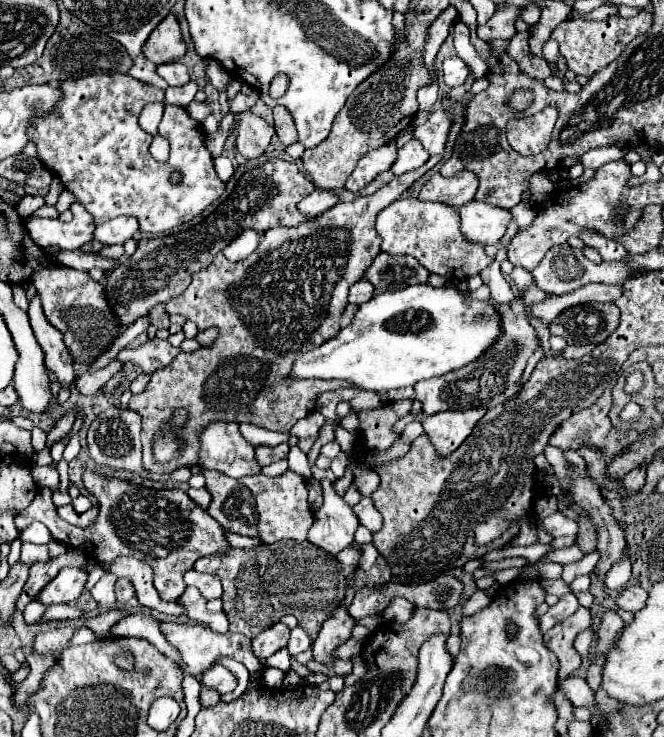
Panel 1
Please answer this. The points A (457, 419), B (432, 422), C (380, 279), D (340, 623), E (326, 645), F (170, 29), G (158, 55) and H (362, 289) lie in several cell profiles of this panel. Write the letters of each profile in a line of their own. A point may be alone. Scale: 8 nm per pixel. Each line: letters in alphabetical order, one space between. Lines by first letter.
A B
C
D E
F G
H

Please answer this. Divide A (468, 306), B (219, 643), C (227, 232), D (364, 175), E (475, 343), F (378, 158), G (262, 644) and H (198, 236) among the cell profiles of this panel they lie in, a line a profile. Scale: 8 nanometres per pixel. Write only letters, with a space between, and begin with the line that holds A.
A E
B
C H
D F
G

